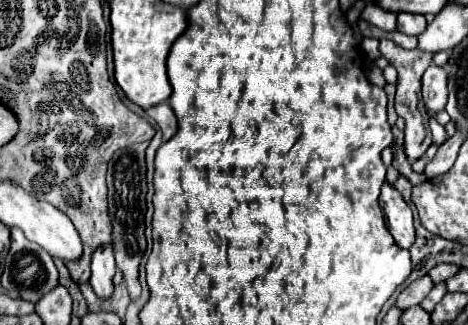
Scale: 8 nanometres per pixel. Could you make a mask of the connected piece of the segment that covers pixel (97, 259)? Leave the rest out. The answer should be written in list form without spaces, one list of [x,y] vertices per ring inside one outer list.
[[[97,247],[91,259],[91,287],[95,293],[103,299],[111,297],[113,293],[113,275],[115,275],[115,259],[113,259],[113,247]]]

